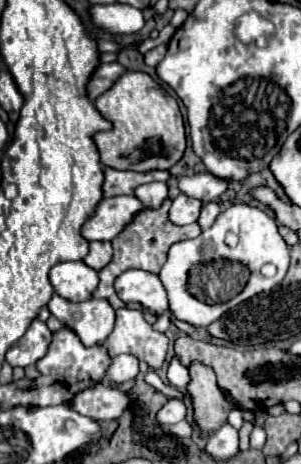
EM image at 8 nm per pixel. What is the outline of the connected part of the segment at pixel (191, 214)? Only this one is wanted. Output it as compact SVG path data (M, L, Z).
M179 194L169 210L169 220L177 226L185 226L185 224L193 224L197 222L201 212L201 200L197 198L189 198L185 194Z

